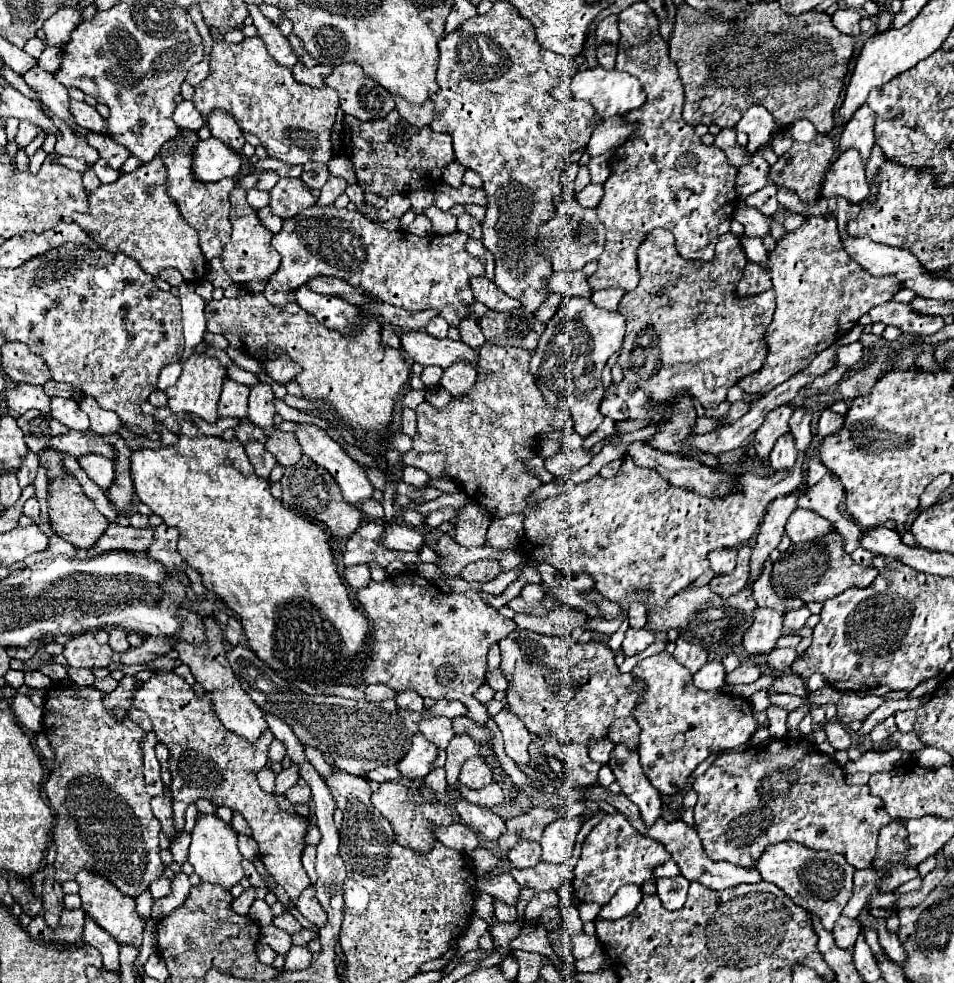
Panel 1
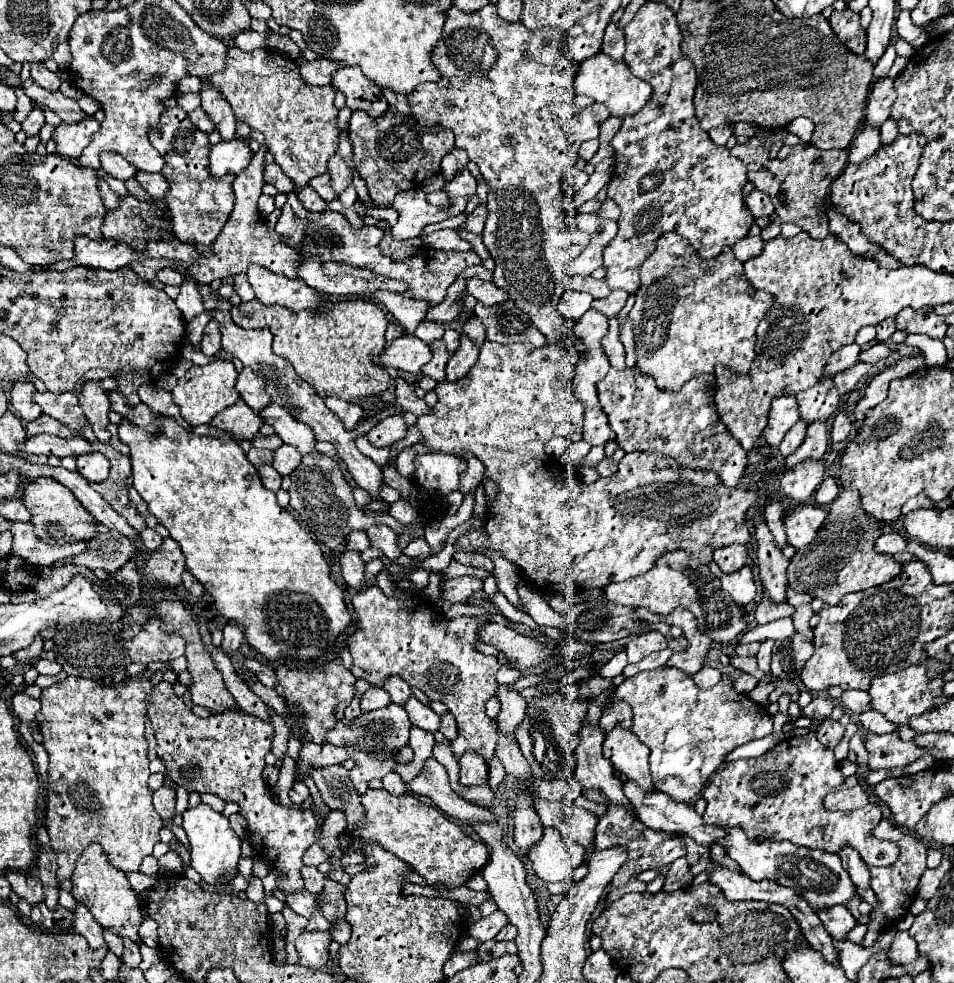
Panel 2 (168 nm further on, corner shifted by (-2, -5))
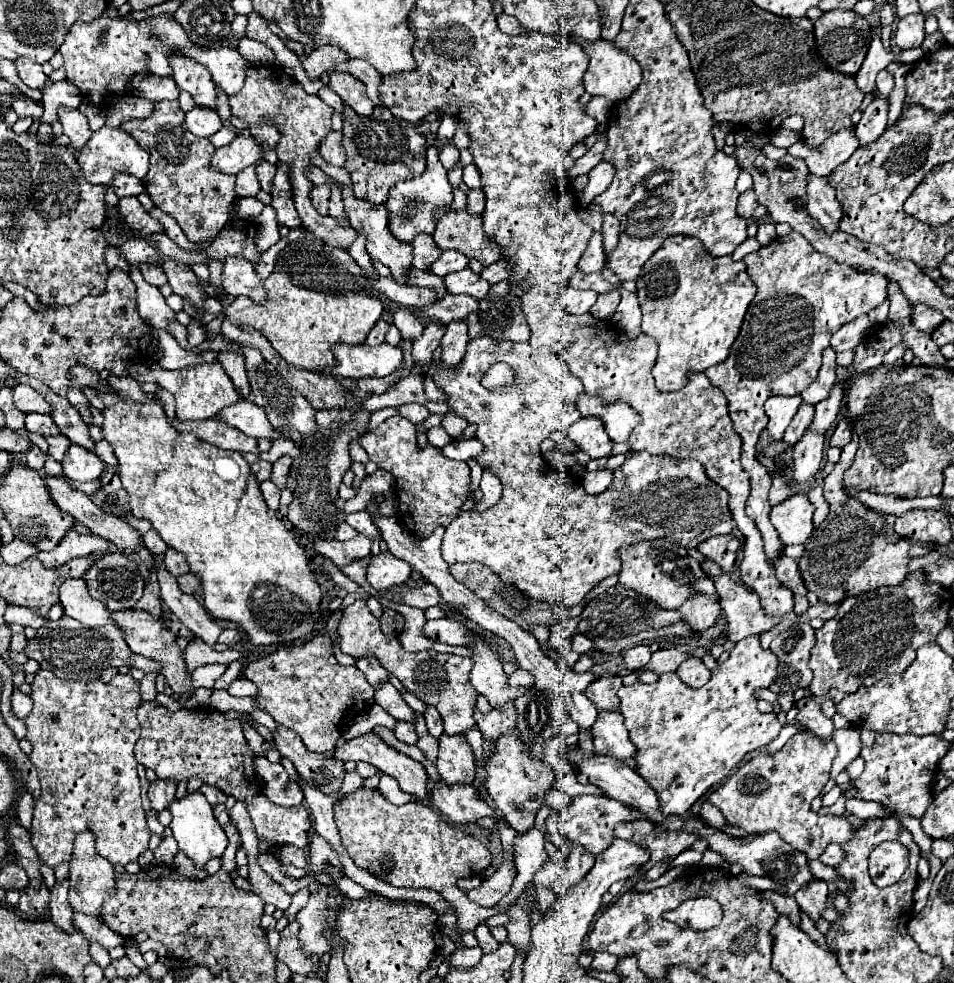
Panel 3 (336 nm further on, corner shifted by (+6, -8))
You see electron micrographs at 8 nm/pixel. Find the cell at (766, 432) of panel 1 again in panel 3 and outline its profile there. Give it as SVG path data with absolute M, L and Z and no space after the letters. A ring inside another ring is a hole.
M775 396L769 398L765 404L765 414L769 416L767 432L773 440L781 440L785 428L789 426L789 420L795 416L797 408L801 406L799 396Z

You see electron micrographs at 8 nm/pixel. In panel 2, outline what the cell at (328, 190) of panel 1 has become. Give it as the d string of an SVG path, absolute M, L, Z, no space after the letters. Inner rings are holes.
M333 153L329 159L329 175L331 175L331 187L337 193L343 193L353 181L351 167L345 163L345 159L339 153Z

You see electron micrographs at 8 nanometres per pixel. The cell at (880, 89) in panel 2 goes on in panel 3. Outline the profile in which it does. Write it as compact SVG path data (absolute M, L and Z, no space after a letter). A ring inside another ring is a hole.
M879 72L879 76L877 76L877 88L875 88L875 98L883 98L883 100L887 100L889 98L889 94L891 94L891 90L893 90L893 74L889 74L889 72Z

